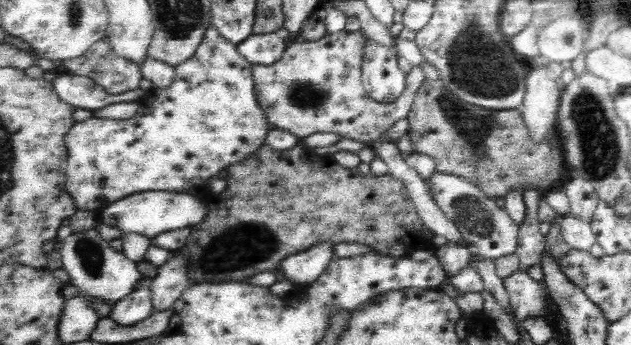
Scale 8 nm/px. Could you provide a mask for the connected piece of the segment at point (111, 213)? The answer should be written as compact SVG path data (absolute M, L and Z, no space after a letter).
M146 191L114 200L114 203L108 204L98 212L98 222L109 227L119 228L124 233L136 233L153 239L164 232L193 227L194 224L201 223L205 216L206 203L202 203L196 195L168 191Z

